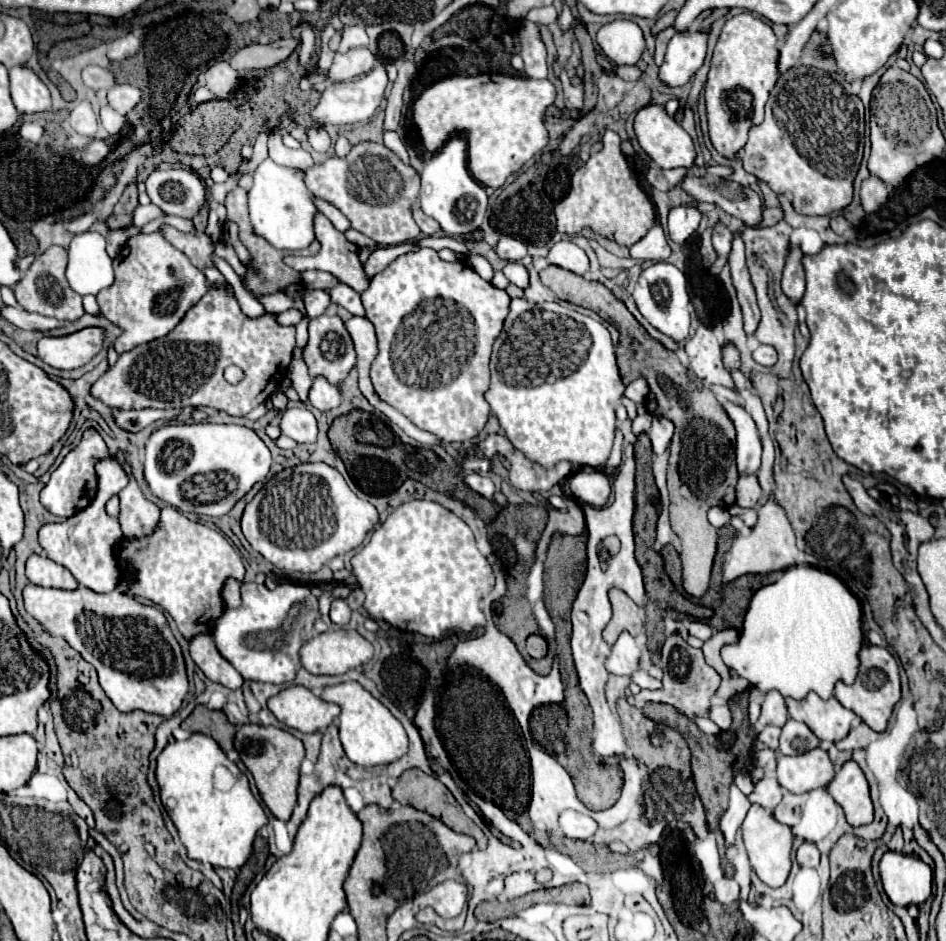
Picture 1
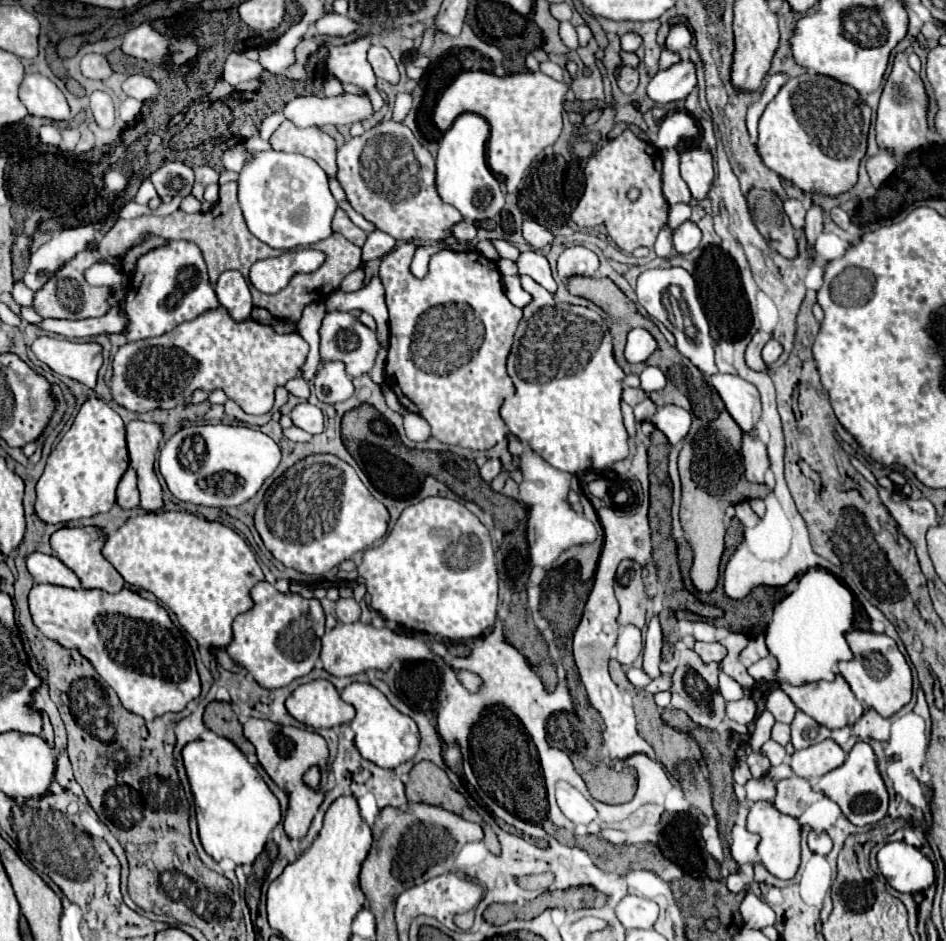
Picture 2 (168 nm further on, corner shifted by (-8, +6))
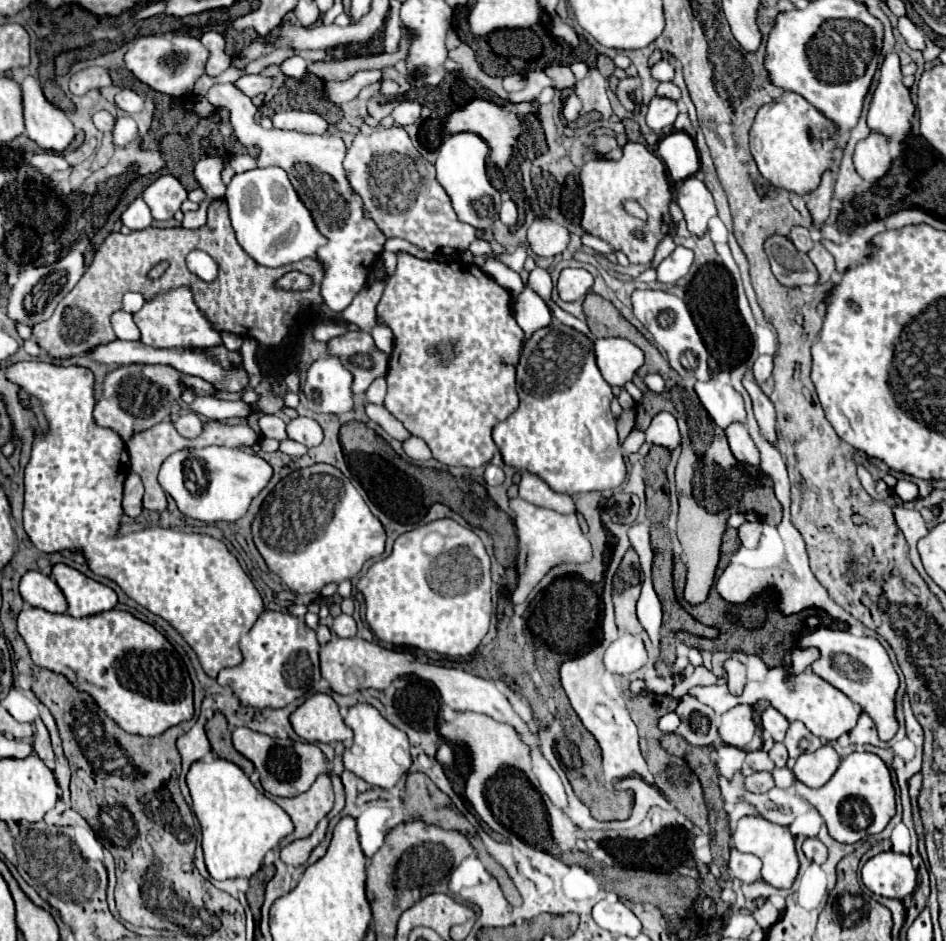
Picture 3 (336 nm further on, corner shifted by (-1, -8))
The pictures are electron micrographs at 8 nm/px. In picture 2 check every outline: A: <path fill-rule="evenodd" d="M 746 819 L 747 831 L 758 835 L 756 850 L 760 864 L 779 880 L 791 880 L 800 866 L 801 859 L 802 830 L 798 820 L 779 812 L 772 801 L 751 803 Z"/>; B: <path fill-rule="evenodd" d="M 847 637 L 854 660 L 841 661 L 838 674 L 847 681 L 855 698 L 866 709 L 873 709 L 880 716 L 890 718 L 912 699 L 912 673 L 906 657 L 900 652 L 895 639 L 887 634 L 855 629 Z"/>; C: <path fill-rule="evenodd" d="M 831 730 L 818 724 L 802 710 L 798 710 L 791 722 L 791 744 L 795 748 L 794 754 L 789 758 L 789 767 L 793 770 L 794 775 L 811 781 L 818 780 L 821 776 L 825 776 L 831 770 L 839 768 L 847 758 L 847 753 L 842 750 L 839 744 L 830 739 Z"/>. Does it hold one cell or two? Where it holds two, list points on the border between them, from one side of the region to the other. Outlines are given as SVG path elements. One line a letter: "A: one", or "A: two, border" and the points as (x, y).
A: one
B: one
C: two, border (829, 739), (823, 739), (795, 751)

